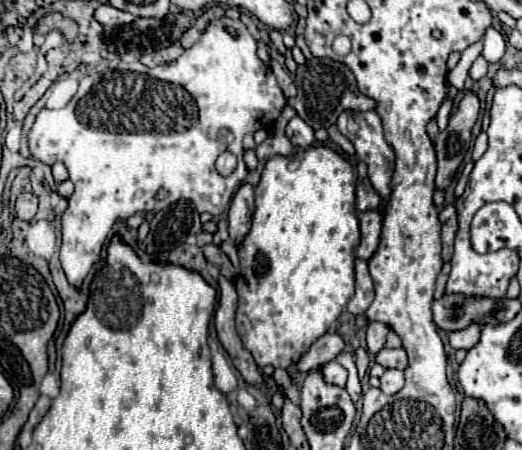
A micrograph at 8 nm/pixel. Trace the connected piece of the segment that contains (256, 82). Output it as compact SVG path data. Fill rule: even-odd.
M221 17L213 19L201 39L173 63L149 69L141 63L121 61L115 69L107 69L105 73L85 75L79 83L79 91L65 107L41 109L27 133L29 151L49 167L61 161L75 185L69 207L61 215L61 265L67 281L79 289L93 265L99 263L101 249L113 225L117 221L127 221L137 211L143 211L145 215L157 213L171 203L185 199L193 203L199 213L211 213L213 217L223 215L247 177L241 149L245 133L269 129L281 115L285 103L287 99L277 85L275 75L271 75L269 65L257 57L257 41L251 37L247 27L241 21ZM223 25L233 25L239 31L239 37L229 35ZM193 99L199 109L197 123L193 121ZM223 151L231 151L239 159L235 173L229 177L219 175L215 169L215 159ZM159 189L169 191L165 201L153 201L153 195Z

